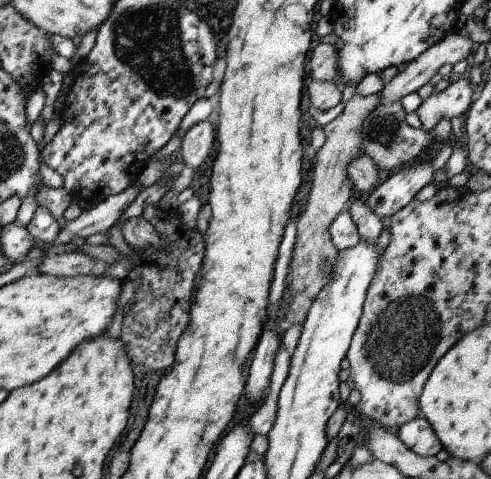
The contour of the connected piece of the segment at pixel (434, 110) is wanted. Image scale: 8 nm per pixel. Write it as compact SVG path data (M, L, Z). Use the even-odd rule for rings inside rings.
M466 78L451 83L444 91L431 94L421 101L417 113L424 130L432 132L436 124L446 117L463 118L472 102L474 85Z

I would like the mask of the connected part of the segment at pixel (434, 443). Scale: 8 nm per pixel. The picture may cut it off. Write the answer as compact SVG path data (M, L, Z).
M416 417L395 430L402 444L421 457L434 457L443 450L434 429L423 417Z

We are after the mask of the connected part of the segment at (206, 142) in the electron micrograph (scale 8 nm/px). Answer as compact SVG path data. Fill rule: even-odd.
M213 118L192 125L181 140L181 153L183 162L188 167L196 169L206 162L210 156L210 150L217 139L216 125Z

